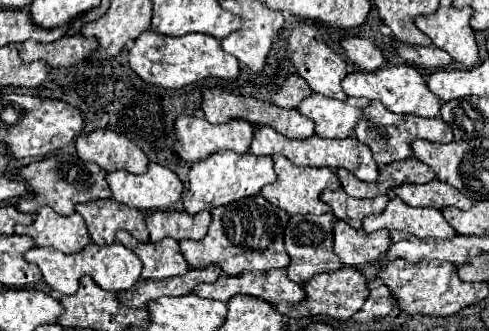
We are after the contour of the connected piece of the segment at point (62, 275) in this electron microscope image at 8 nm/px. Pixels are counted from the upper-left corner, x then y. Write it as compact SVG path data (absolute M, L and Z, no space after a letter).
M118 242L112 246L102 246L102 248L96 244L88 244L82 252L76 252L76 254L64 254L54 248L36 246L36 248L28 250L28 254L24 258L26 258L26 262L32 262L42 270L42 276L52 286L52 290L58 290L68 296L78 290L80 278L84 274L92 276L100 288L110 290L110 292L122 292L122 290L132 288L140 280L140 274L142 274L140 258L136 258L136 254L132 254L132 250L126 250Z

